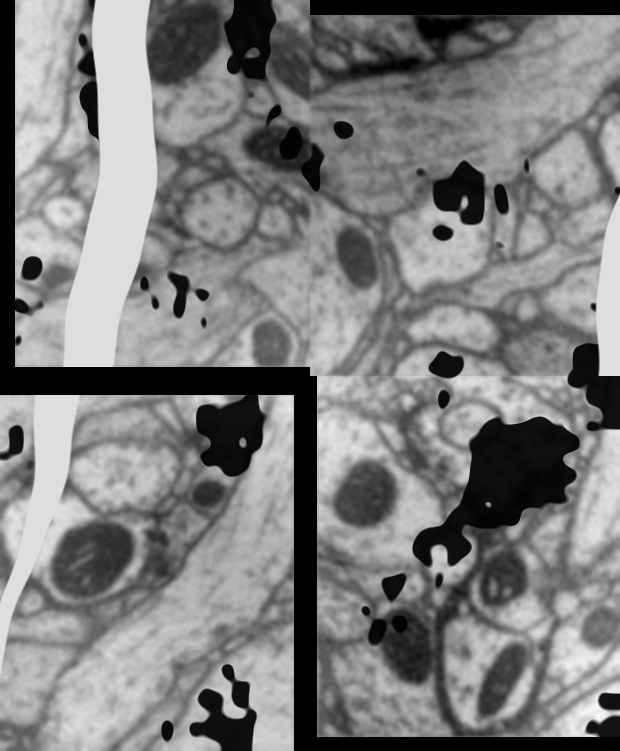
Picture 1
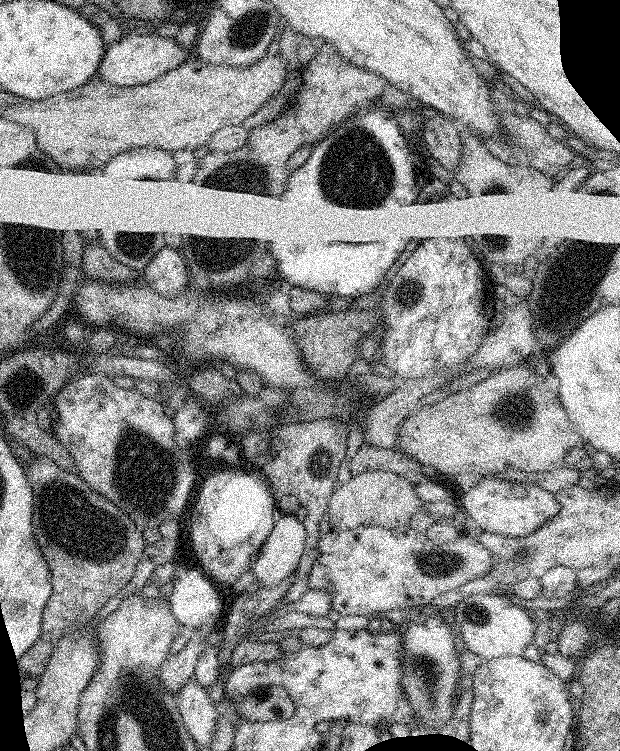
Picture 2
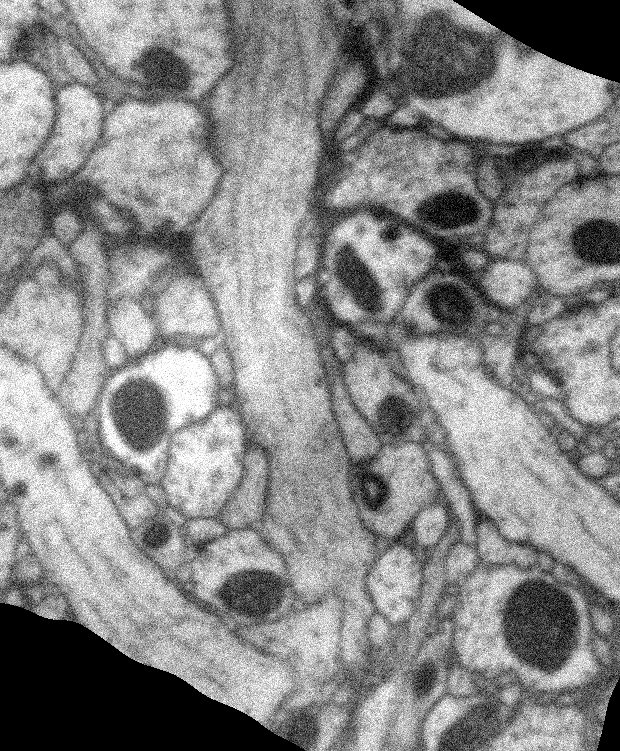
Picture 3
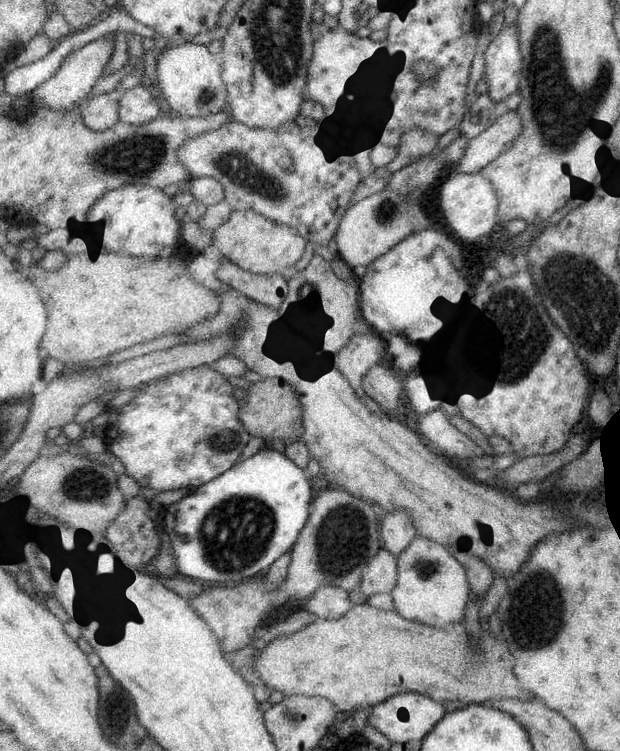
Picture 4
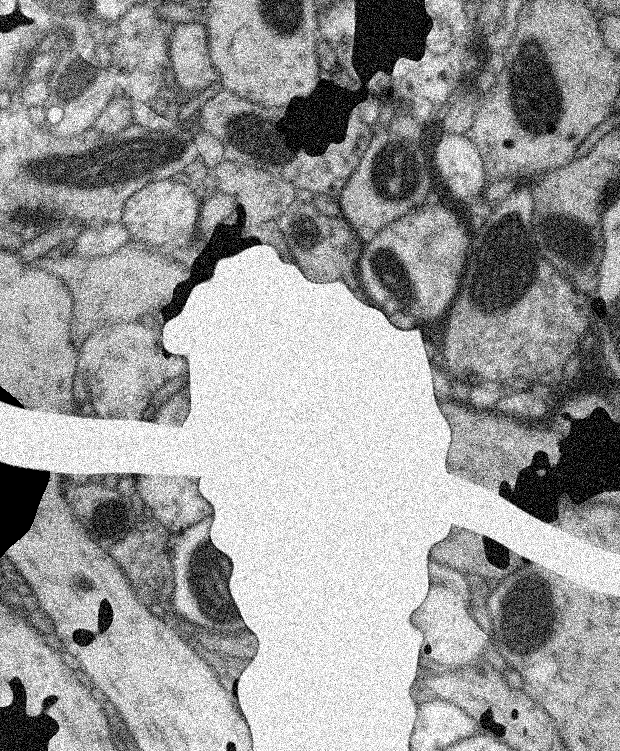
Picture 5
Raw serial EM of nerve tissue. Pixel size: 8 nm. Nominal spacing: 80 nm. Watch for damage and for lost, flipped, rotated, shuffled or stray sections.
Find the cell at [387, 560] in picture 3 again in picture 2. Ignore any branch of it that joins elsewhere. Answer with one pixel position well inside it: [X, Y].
[506, 508]

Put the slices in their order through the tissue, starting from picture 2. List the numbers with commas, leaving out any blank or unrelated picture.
2, 4, 5, 1, 3

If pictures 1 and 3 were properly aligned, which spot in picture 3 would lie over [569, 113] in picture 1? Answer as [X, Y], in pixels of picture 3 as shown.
[225, 327]

